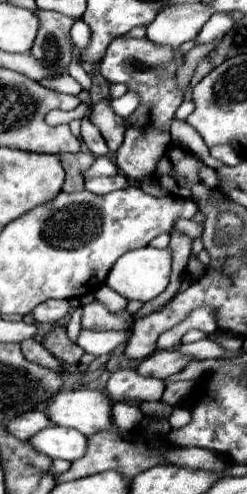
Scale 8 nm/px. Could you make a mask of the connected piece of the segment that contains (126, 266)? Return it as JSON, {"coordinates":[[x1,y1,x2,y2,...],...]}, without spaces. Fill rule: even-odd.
{"coordinates":[[149,245,149,247,129,251,127,255,119,257,115,267,109,271,109,277,105,283,129,301,147,303,147,301,155,299,161,291,165,291,165,287,169,283,169,271,171,271,171,251,169,249,155,249]]}

